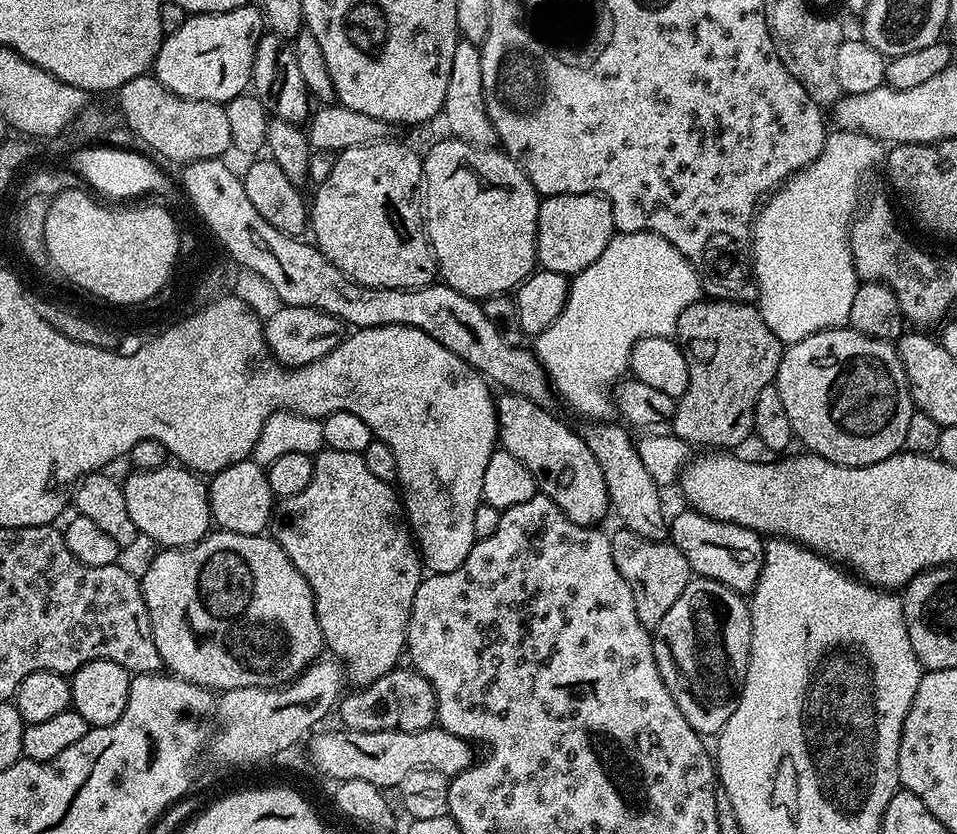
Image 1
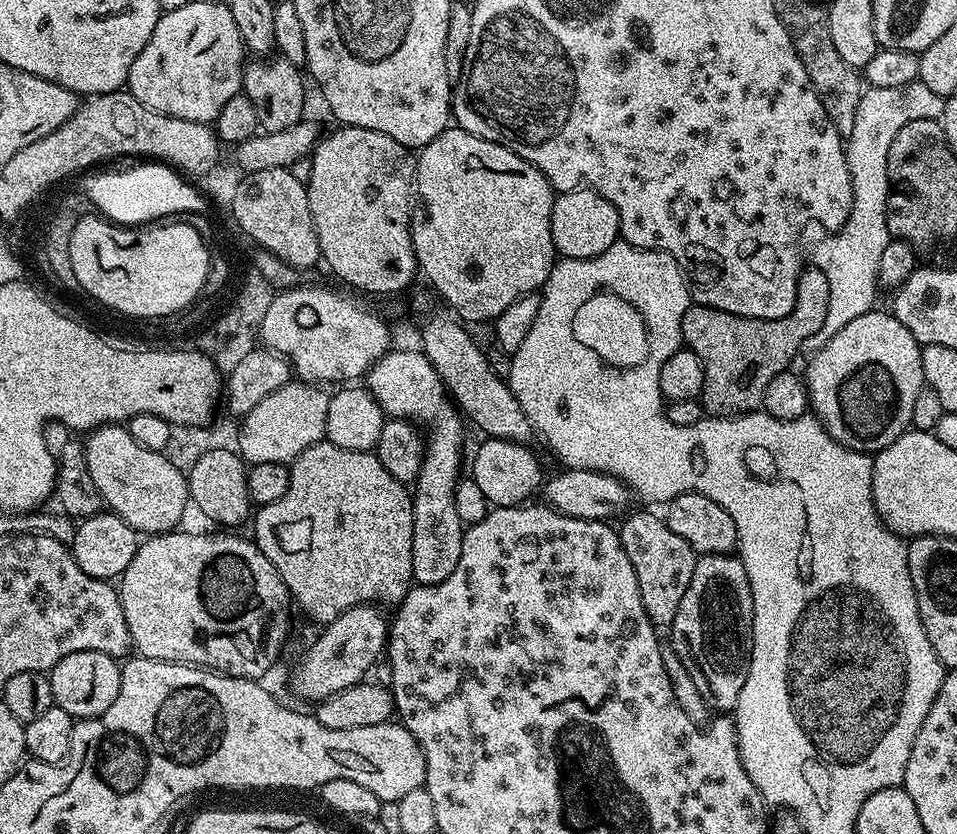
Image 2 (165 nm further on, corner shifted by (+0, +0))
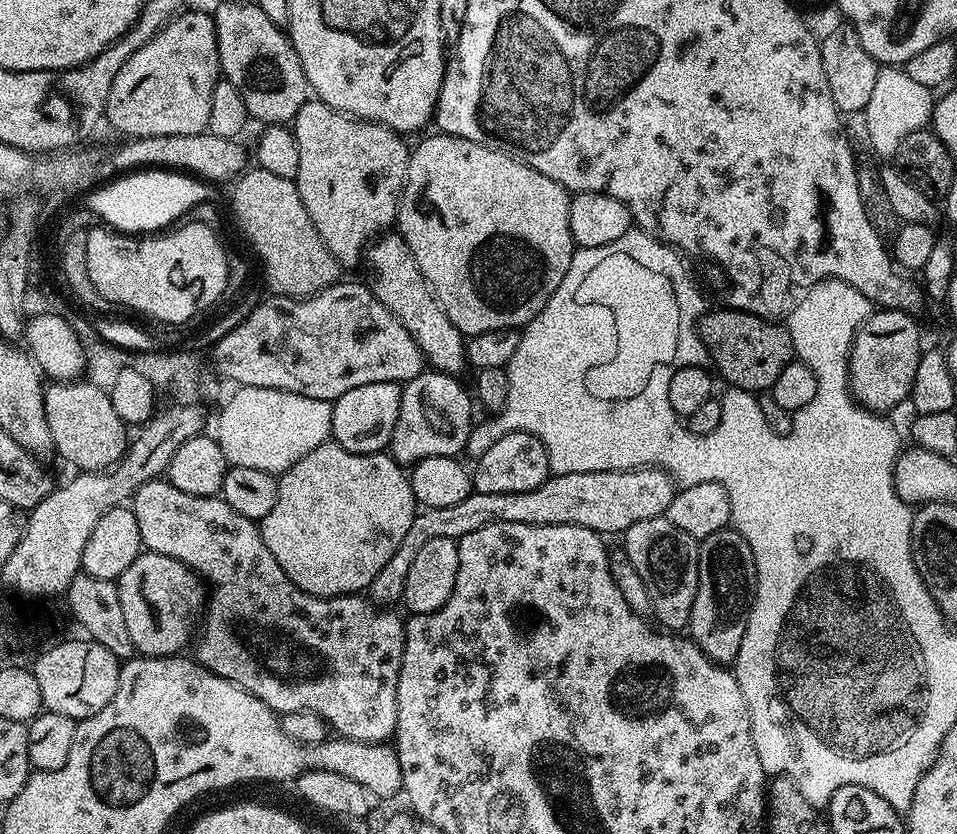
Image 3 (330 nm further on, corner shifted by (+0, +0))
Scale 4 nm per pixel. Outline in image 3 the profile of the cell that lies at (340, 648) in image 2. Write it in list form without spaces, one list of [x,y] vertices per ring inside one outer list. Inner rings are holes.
[[[655,466],[625,468],[623,472],[552,474],[542,482],[542,486],[518,494],[482,494],[474,490],[455,506],[438,506],[417,511],[414,522],[410,522],[410,530],[406,530],[406,538],[402,538],[402,546],[398,546],[398,550],[394,550],[394,554],[387,560],[386,566],[378,570],[378,578],[374,578],[374,582],[368,584],[367,599],[377,606],[399,605],[404,595],[406,574],[410,574],[410,566],[414,563],[414,558],[418,558],[422,546],[426,546],[426,542],[434,538],[450,538],[460,541],[464,535],[471,534],[474,530],[481,530],[490,523],[573,524],[578,527],[586,527],[591,532],[622,534],[627,528],[634,526],[634,522],[665,515],[677,491],[677,485],[672,477],[664,469]]]

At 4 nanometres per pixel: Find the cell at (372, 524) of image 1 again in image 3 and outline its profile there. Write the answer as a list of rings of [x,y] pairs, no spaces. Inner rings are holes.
[[[329,442],[318,446],[318,450],[310,450],[310,454],[306,454],[306,458],[294,462],[294,466],[287,468],[279,477],[279,481],[278,502],[274,502],[274,510],[270,510],[270,514],[266,514],[266,518],[259,521],[258,524],[262,542],[266,542],[266,550],[270,550],[270,554],[274,554],[278,566],[282,566],[286,578],[290,578],[290,582],[294,582],[294,586],[315,596],[350,596],[363,593],[368,584],[374,582],[374,578],[378,578],[378,570],[382,570],[382,566],[386,566],[386,562],[394,554],[394,550],[398,550],[398,546],[402,546],[402,538],[406,538],[406,530],[410,530],[410,522],[414,522],[418,511],[409,473],[397,464],[391,455],[384,452],[354,454],[340,444]]]

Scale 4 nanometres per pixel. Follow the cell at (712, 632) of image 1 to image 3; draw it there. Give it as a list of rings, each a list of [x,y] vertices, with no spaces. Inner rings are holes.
[[[729,526],[714,530],[705,540],[699,541],[700,565],[698,566],[698,594],[694,598],[692,613],[688,619],[687,631],[692,643],[696,644],[717,666],[735,665],[738,650],[742,646],[742,634],[746,634],[746,622],[750,618],[752,603],[756,597],[756,567],[754,554],[742,538],[742,534]]]

